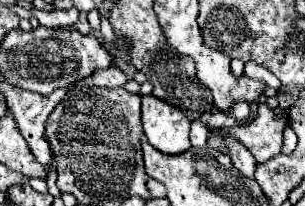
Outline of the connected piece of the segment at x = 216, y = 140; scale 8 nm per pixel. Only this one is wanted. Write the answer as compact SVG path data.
M266 103L258 105L258 117L250 125L242 127L220 127L208 137L208 145L226 153L226 139L236 137L258 163L266 163L282 149L282 131L286 127L286 117L276 117Z

